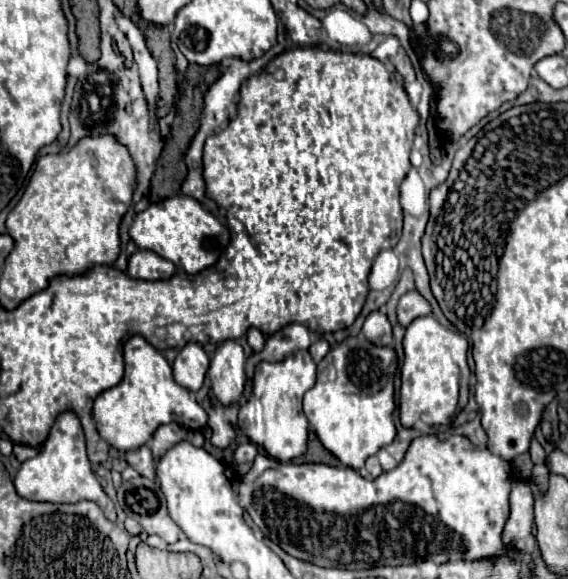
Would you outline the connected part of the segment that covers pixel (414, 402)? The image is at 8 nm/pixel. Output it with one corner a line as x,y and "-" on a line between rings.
421,316
407,326
403,350
405,360
401,368
401,424
413,428
417,420
429,426
449,426
455,420
461,392
469,390
469,342
465,336
447,330
433,316

